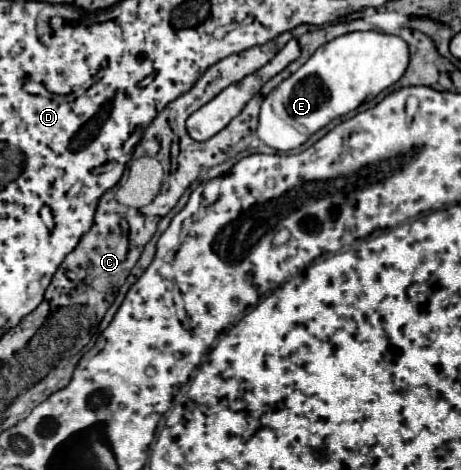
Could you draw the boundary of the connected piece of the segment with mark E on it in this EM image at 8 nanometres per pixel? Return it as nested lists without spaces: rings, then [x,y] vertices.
[[[356,31],[336,37],[288,79],[284,79],[262,103],[258,137],[276,151],[298,149],[306,139],[332,119],[354,111],[368,97],[376,97],[394,85],[408,67],[406,41],[378,31]]]

